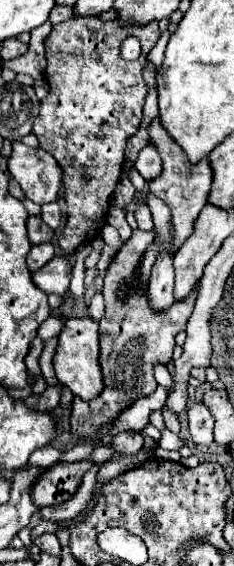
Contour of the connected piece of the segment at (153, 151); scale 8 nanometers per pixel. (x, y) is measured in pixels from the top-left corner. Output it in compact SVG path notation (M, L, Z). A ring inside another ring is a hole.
M149 144L149 146L145 146L145 148L141 150L141 154L139 154L137 162L135 162L137 172L139 172L147 182L155 180L155 178L161 176L161 172L163 172L163 160L161 160L161 154L157 154L157 152L159 152L159 150L157 150L153 144Z

